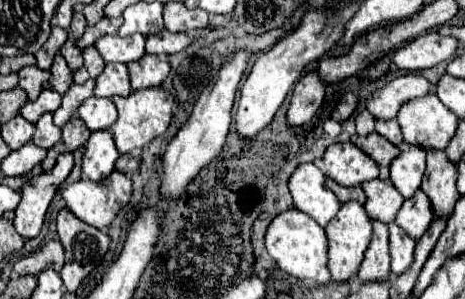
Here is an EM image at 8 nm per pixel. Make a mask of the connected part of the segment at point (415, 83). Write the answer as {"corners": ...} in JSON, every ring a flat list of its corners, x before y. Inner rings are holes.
{"corners":[[407,74,407,76,401,76,401,78,393,80,393,82,389,82,385,88,377,90,373,94,373,98,367,100,367,110,375,118,389,120,389,118,395,118,397,116,399,108,407,100,433,94,435,88,437,86,431,84,427,78,417,76,417,74]]}

